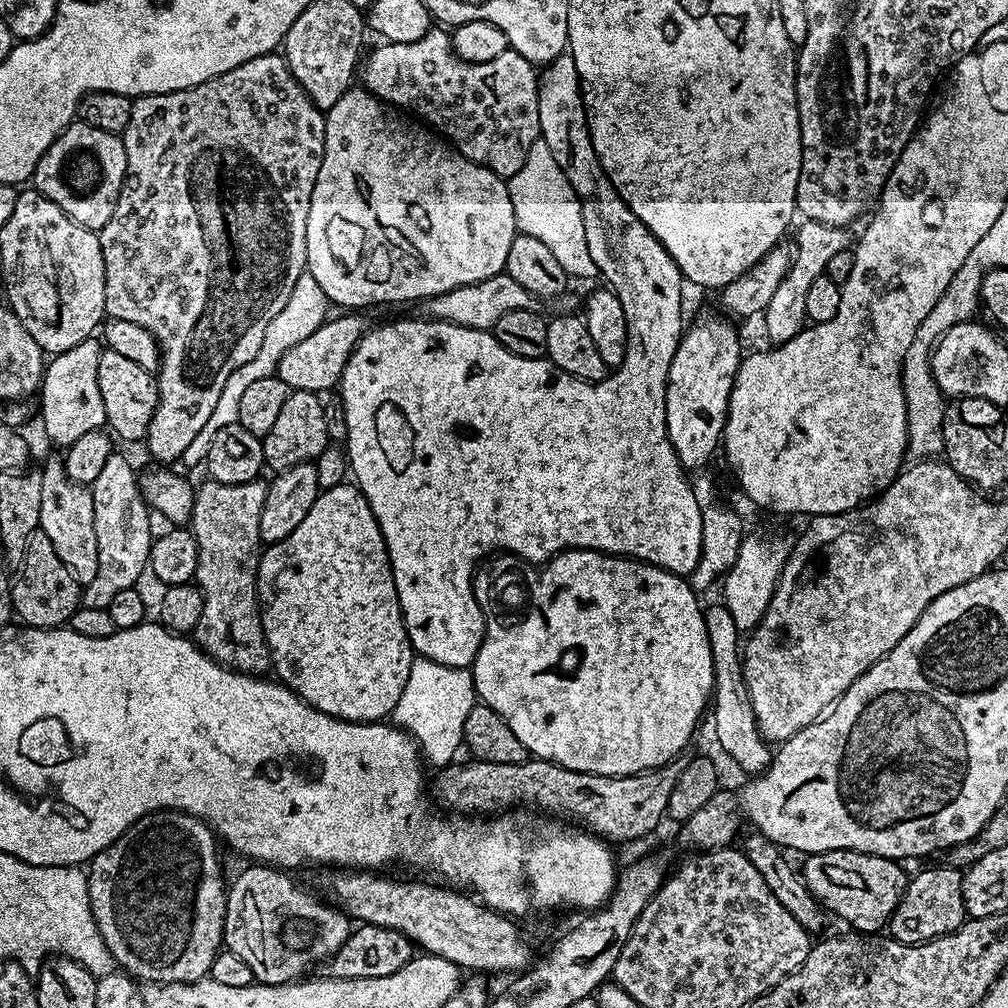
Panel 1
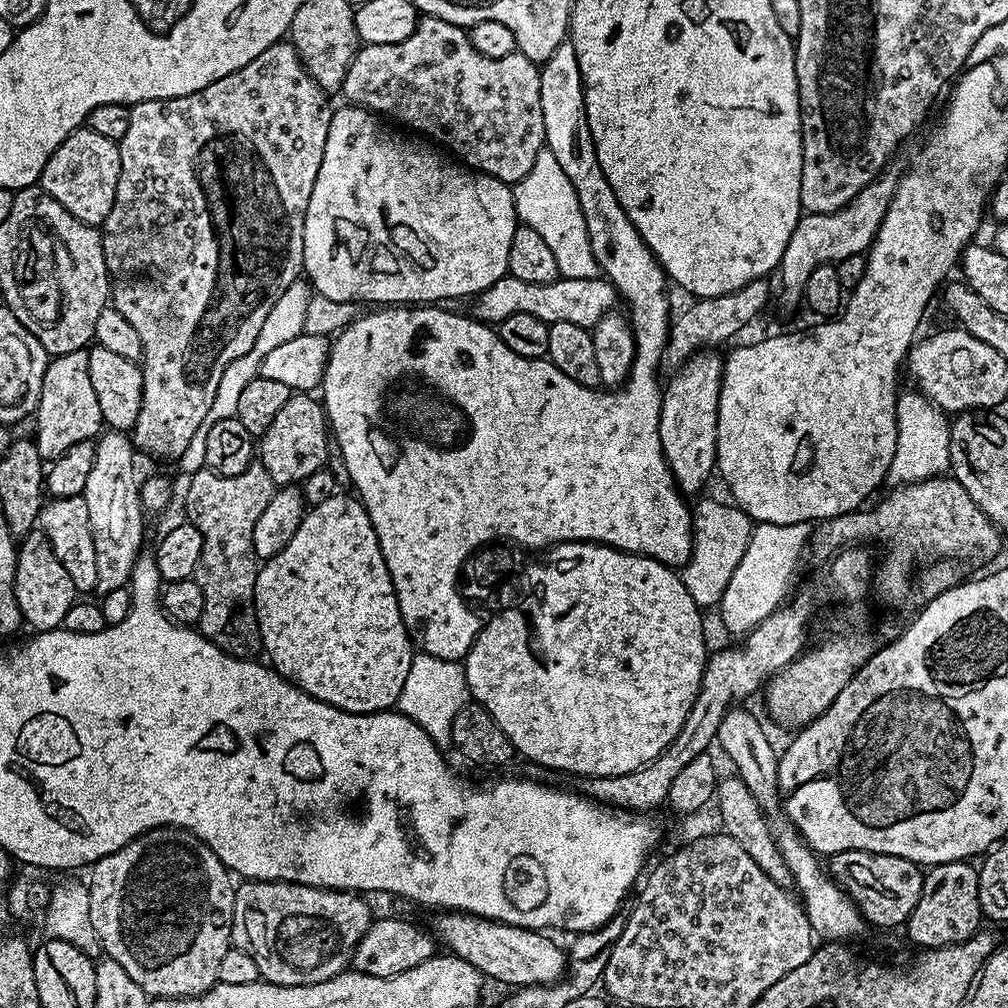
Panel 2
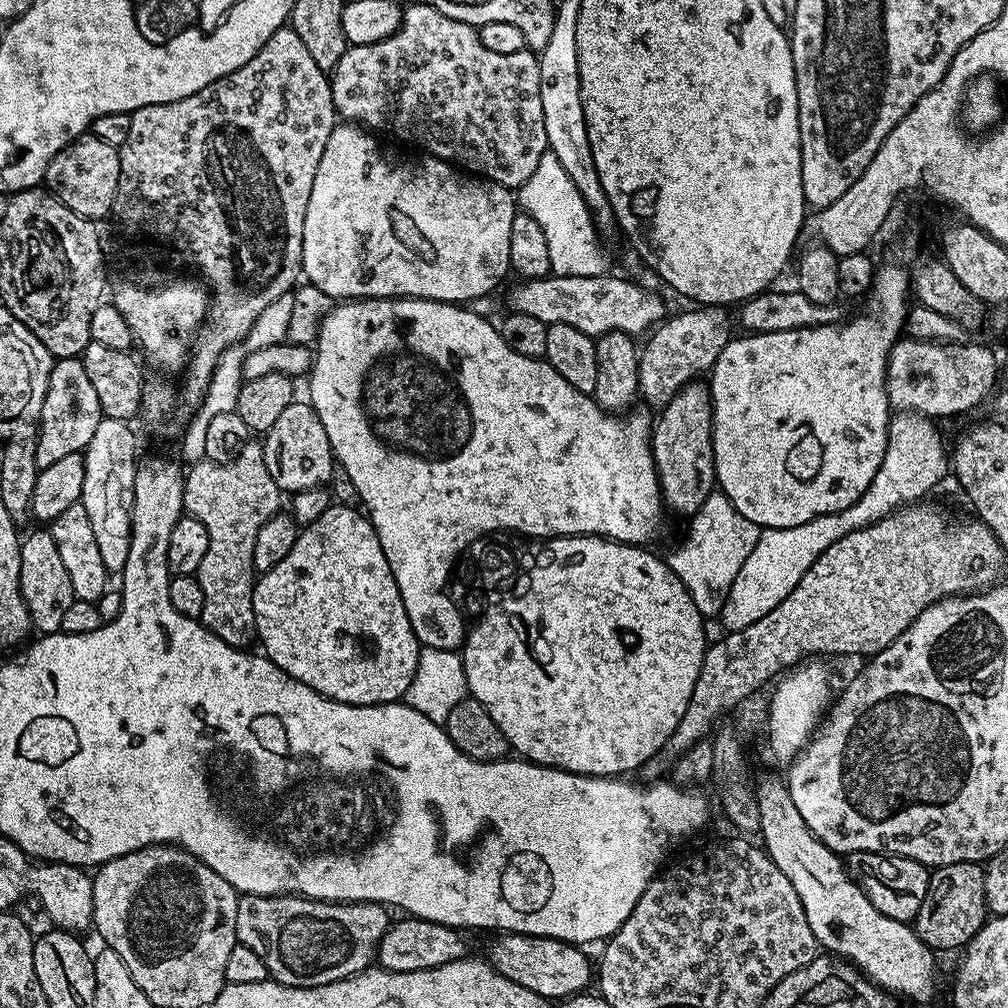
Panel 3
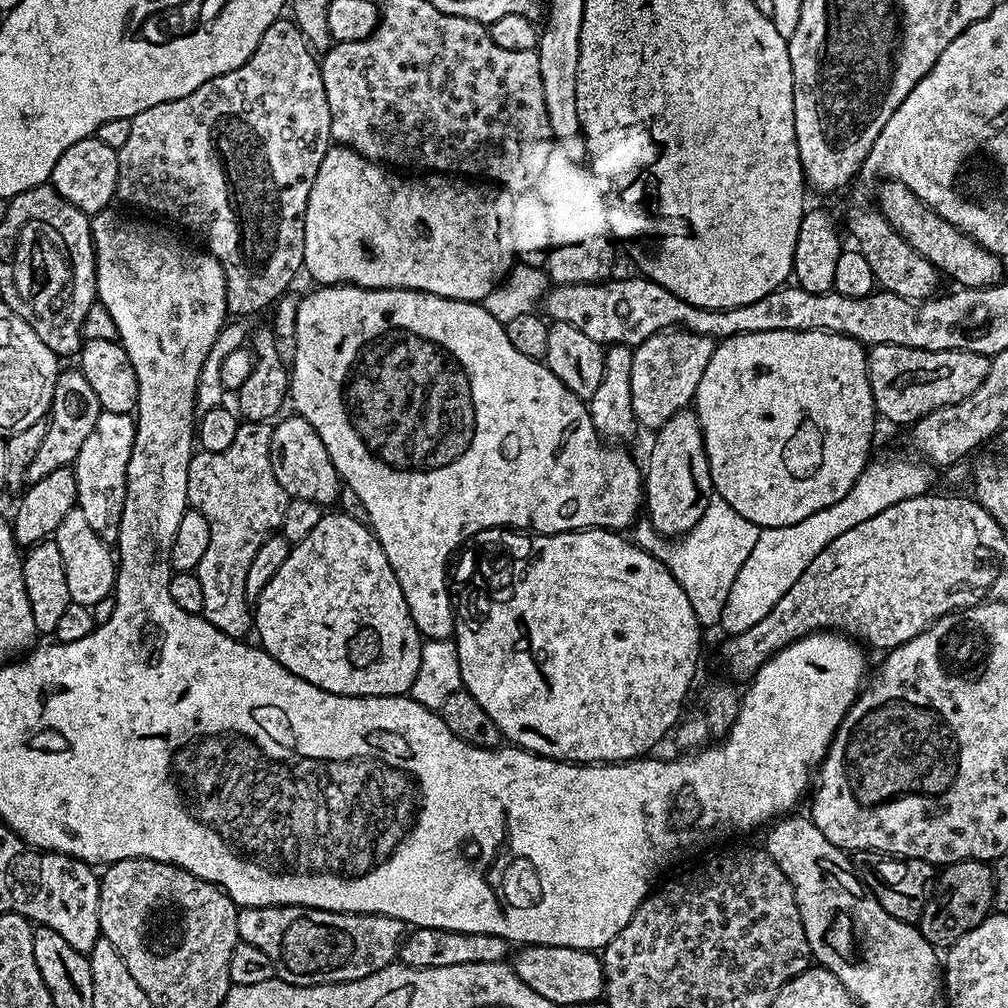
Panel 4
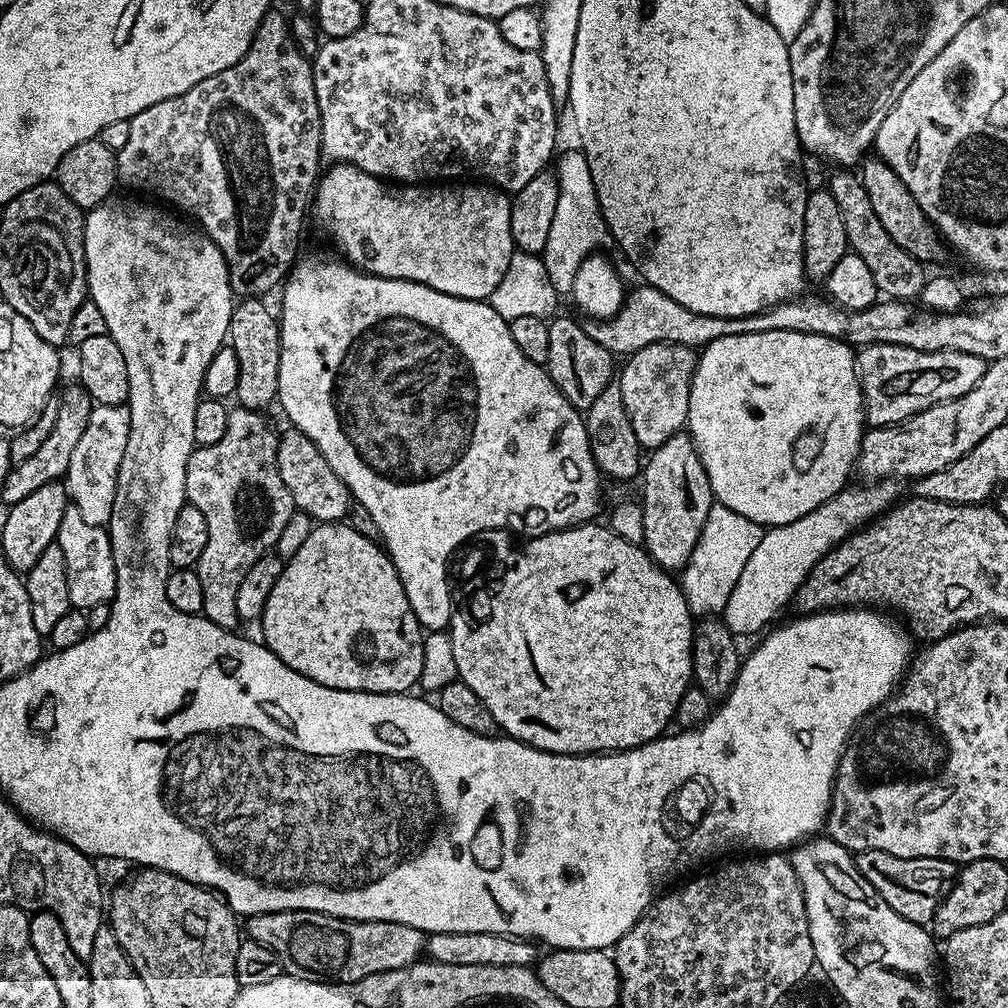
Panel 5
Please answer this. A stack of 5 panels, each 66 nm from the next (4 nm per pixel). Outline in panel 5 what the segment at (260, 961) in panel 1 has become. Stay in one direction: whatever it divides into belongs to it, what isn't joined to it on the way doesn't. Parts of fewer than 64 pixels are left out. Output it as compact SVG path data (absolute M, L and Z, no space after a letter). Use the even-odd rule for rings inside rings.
M282 910L247 917L246 936L262 942L266 950L274 950L287 975L319 984L352 984L370 974L415 964L426 952L426 934L414 926L377 920L343 920L310 910Z

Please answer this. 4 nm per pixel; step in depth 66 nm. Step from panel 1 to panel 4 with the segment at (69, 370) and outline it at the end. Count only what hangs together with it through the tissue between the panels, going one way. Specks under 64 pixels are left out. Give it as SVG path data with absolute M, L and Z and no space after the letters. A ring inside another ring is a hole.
M79 370L61 371L56 377L52 405L48 408L46 438L42 438L38 454L34 454L33 460L30 461L27 479L33 481L46 478L46 474L52 473L53 470L75 465L78 450L82 450L82 442L86 442L90 430L94 430L94 422L98 422L101 411L98 398L83 374Z

